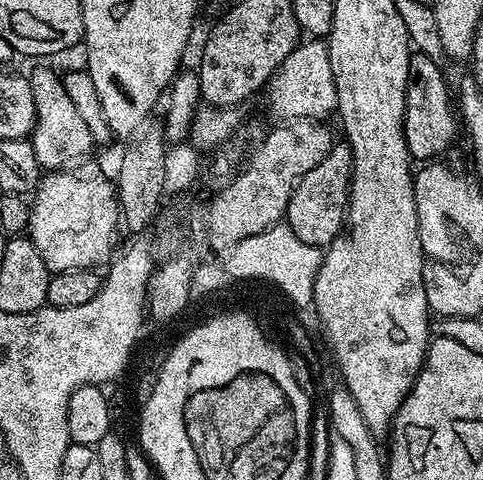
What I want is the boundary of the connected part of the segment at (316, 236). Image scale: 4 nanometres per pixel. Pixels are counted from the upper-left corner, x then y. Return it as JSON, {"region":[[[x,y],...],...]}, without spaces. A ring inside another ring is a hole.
{"region":[[[335,144],[328,156],[320,164],[316,164],[316,168],[312,168],[312,172],[308,172],[292,192],[290,202],[286,206],[284,222],[292,228],[292,232],[296,232],[296,236],[300,236],[300,240],[304,240],[304,244],[325,248],[343,233],[348,222],[350,182],[354,178],[354,166],[354,154],[350,151],[349,145]]]}

